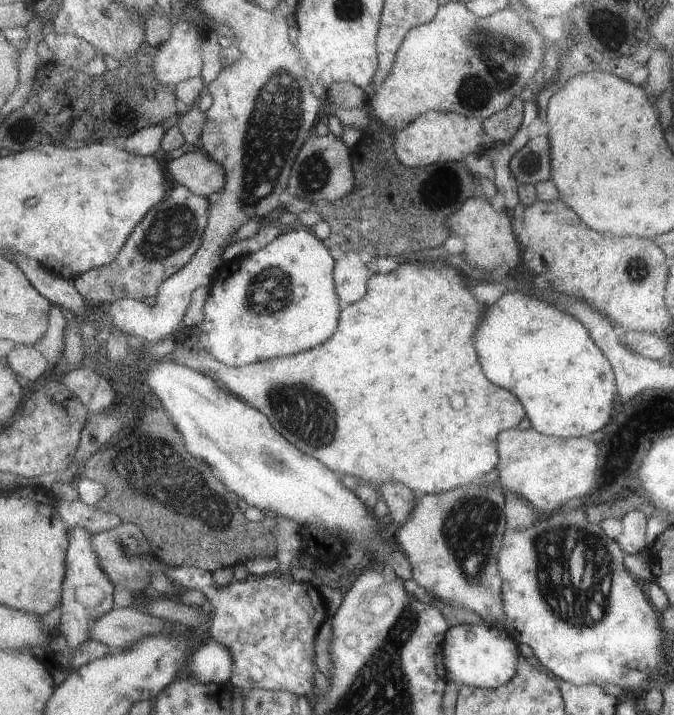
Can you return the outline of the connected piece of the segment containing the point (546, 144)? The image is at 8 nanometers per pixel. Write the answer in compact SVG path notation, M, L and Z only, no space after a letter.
M549 137L531 139L510 160L510 167L520 186L536 186L551 180L551 149Z

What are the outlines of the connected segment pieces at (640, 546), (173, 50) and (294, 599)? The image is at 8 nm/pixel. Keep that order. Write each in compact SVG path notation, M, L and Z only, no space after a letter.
M640 511L627 512L620 518L622 531L614 540L625 555L637 555L646 548L644 532L646 529L645 516Z
M172 15L172 35L157 51L152 64L155 78L167 87L202 76L204 58L200 51L202 30Z
M255 576L246 581L234 580L229 585L209 588L204 594L208 607L212 610L210 635L232 654L233 670L229 684L242 691L253 688L287 691L314 699L317 693L313 686L313 654L315 654L315 636L323 620L327 620L327 606L317 588L305 582L287 584L281 578Z

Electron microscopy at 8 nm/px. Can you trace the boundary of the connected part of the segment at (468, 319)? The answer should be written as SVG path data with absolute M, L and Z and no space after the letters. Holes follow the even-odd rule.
M403 264L397 272L391 274L377 274L369 280L369 294L353 304L347 306L341 314L341 330L337 330L337 334L325 342L325 346L319 346L317 350L309 350L305 354L297 354L293 358L279 358L273 362L259 362L259 364L247 365L244 367L230 367L224 362L217 360L211 353L208 353L203 347L192 347L189 341L182 344L169 355L172 361L181 363L195 370L201 371L208 377L216 379L217 384L223 384L233 393L249 402L251 406L257 406L257 410L265 412L265 416L273 422L273 426L277 426L277 430L281 430L281 434L285 434L285 438L289 436L289 442L293 442L299 450L305 450L305 454L325 462L325 466L329 466L333 472L343 472L347 476L355 476L359 480L365 478L365 482L371 482L375 486L379 486L381 482L395 482L395 484L405 484L409 486L413 492L422 497L423 495L439 494L439 492L447 493L447 490L453 490L457 486L465 486L471 484L481 474L489 474L497 462L497 436L499 432L507 429L514 429L523 422L523 418L527 416L525 407L515 394L511 394L505 388L495 386L485 374L483 368L479 364L475 346L473 346L473 334L477 330L477 326L481 324L481 314L483 314L483 304L479 300L475 300L475 296L471 294L471 290L465 286L463 276L453 268L453 266L423 266L421 270L421 284L419 284L419 264ZM329 404L335 410L335 424L331 422L331 410Z

